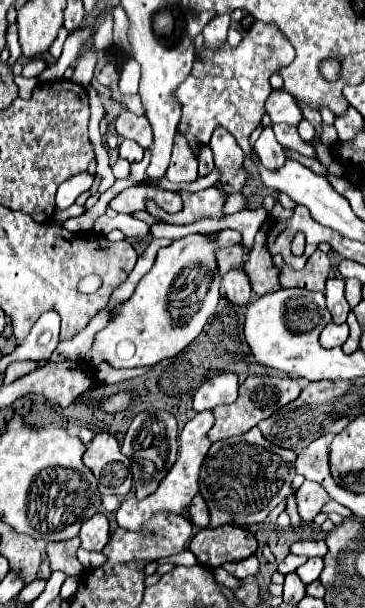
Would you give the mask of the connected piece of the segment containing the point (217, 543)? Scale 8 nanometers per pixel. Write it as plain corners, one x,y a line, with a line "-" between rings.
223,525
217,529
201,529
189,543
189,551
203,567
219,567
227,561
247,559
257,551
257,539
249,529

